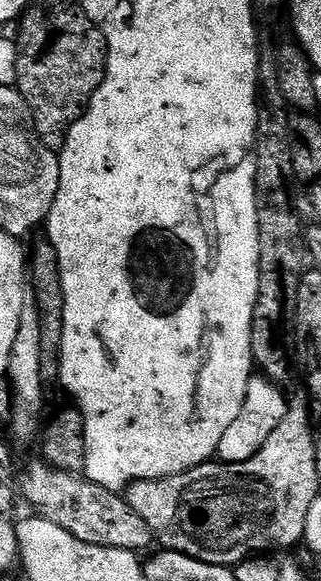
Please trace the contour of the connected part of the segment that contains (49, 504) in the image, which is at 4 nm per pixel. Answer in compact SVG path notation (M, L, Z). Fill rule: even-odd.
M42 459L28 463L27 474L24 477L22 474L21 481L22 500L24 497L38 516L44 517L49 523L57 523L57 527L63 527L69 531L69 535L81 539L81 543L132 551L153 545L149 523L145 523L145 519L141 519L141 515L129 507L126 496L116 490L101 487L79 473L55 469Z

